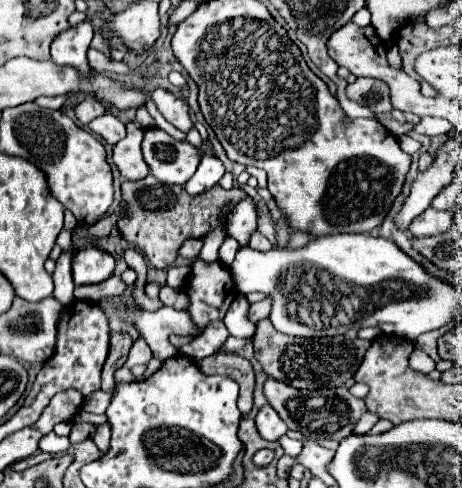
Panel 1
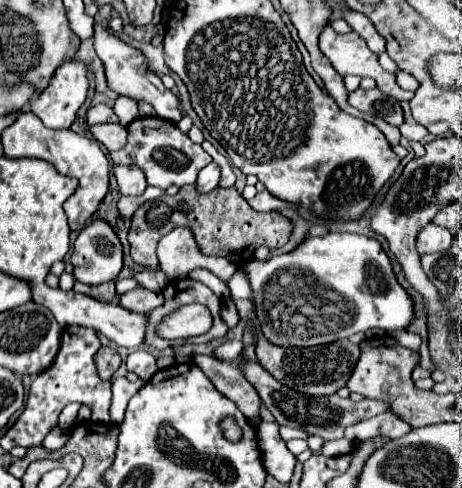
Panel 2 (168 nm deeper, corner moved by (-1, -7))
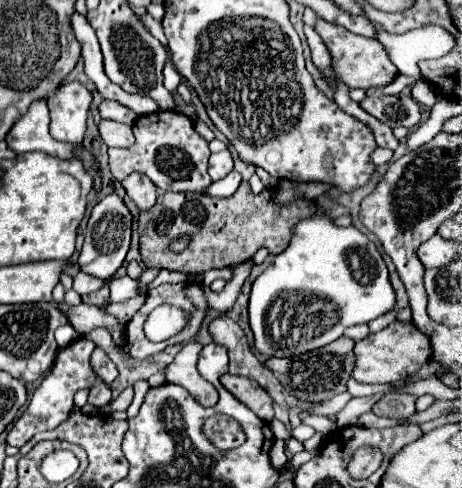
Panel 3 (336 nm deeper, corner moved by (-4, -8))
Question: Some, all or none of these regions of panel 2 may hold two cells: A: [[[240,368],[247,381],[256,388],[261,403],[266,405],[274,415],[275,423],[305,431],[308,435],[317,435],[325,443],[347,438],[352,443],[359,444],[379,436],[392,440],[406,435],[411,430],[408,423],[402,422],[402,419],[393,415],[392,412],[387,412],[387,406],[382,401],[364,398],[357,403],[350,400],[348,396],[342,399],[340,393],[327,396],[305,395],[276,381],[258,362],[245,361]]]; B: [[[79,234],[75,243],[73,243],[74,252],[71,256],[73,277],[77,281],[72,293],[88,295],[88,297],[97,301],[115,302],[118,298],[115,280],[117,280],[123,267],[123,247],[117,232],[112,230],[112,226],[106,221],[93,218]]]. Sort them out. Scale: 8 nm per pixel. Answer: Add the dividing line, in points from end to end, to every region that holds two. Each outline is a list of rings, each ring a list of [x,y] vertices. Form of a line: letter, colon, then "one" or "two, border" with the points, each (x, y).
A: two, border (386, 412), (380, 412), (347, 427), (344, 430), (345, 437)
B: two, border (114, 281), (109, 280), (94, 285), (77, 282)

